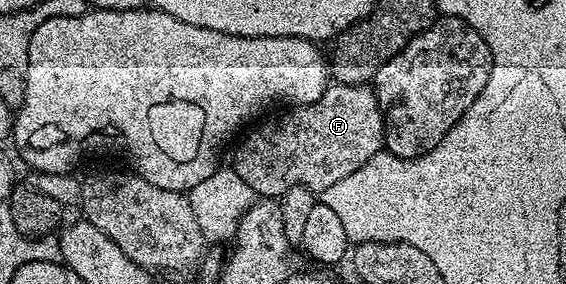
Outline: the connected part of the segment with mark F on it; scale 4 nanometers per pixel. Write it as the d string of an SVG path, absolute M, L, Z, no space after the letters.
M334 83L327 87L319 101L312 105L289 108L286 113L274 117L252 130L239 145L232 169L244 183L261 198L279 198L288 189L306 187L315 193L327 191L336 181L352 177L356 169L364 166L383 150L386 142L384 117L376 101L376 93L370 85L344 85Z

